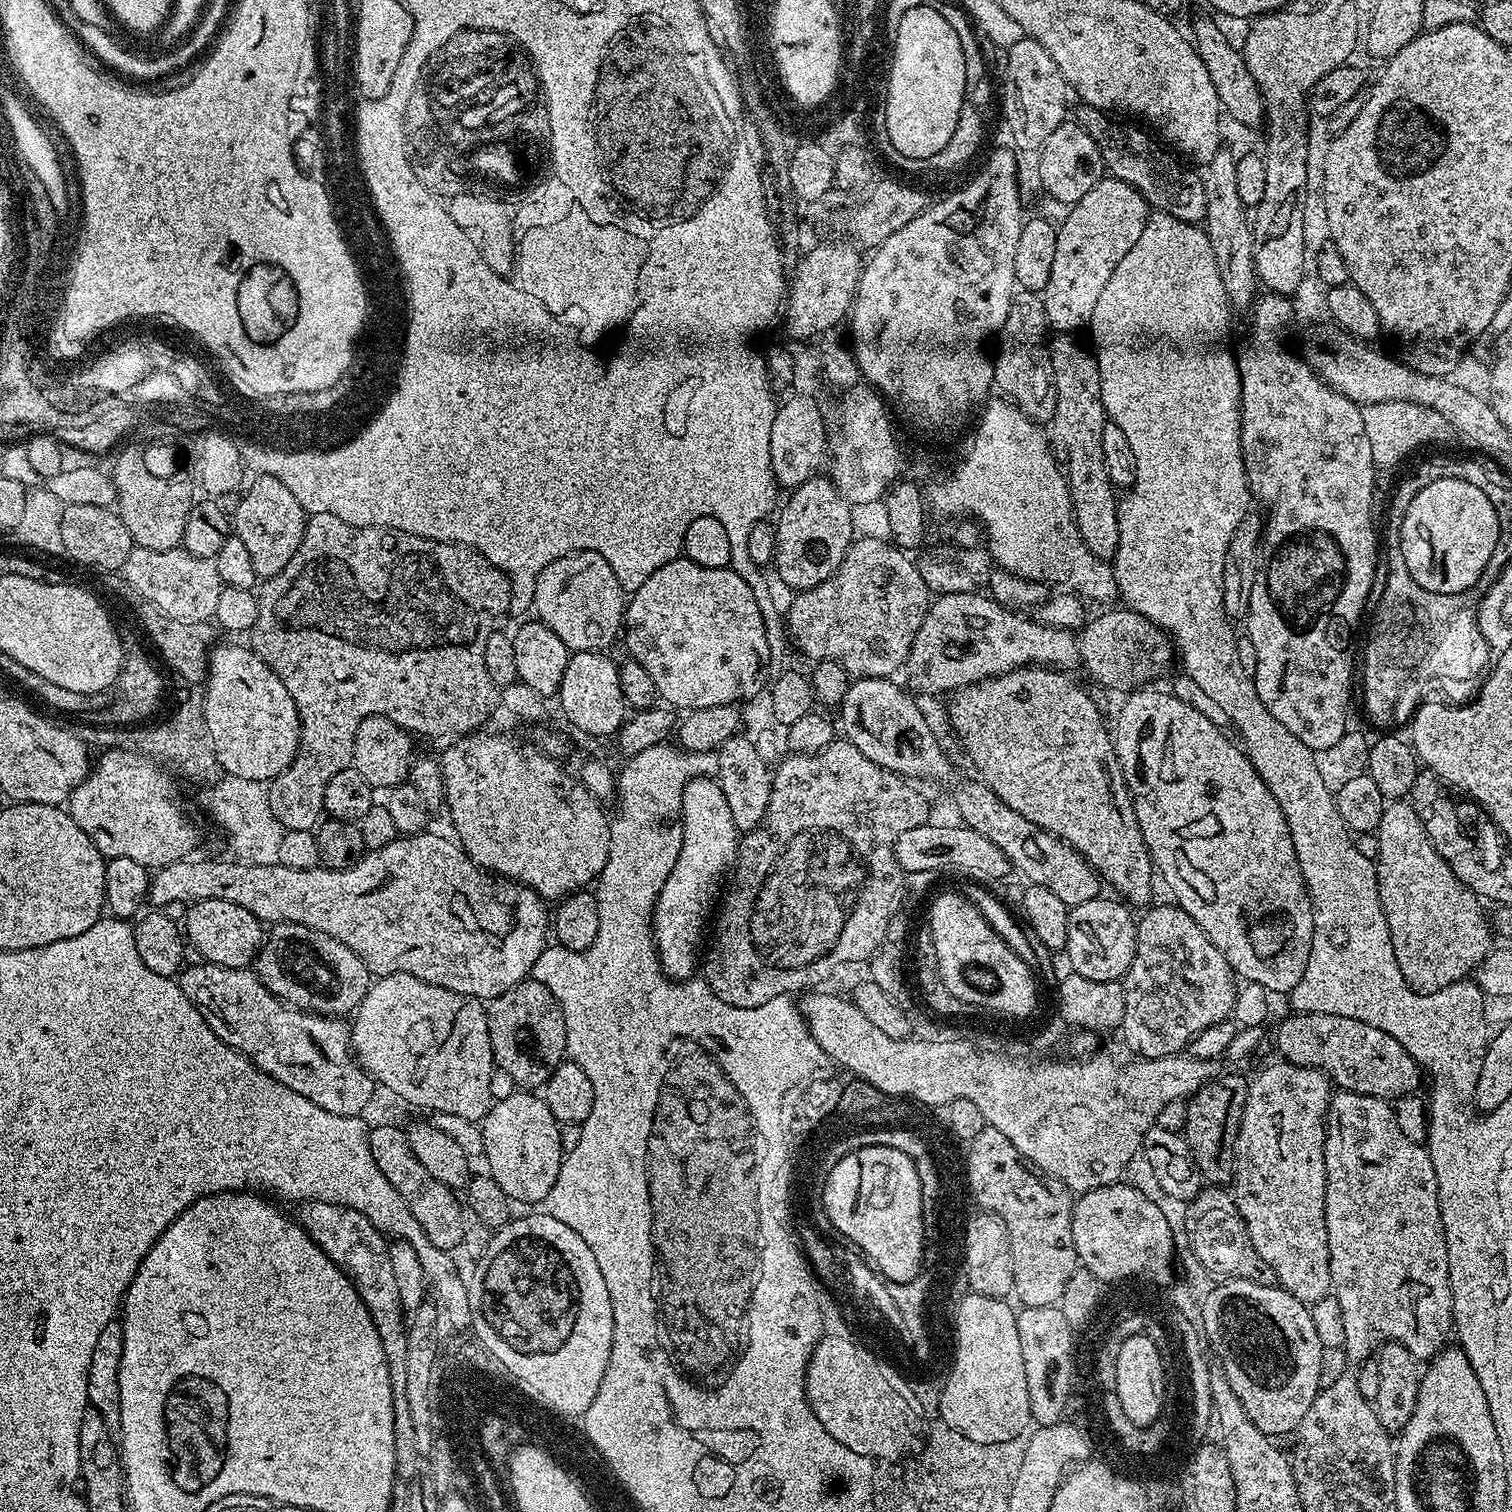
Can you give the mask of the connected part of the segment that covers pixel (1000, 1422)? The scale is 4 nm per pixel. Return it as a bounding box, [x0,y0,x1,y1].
[940,1297,1028,1440]

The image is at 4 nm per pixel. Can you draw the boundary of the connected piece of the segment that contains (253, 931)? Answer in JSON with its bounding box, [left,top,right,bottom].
[182,900,266,968]

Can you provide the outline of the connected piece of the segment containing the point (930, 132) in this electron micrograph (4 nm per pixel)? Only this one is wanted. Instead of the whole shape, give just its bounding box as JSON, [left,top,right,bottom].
[882,3,966,156]

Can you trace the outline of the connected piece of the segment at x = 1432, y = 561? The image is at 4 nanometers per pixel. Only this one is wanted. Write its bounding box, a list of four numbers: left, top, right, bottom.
[1401,474,1499,594]

